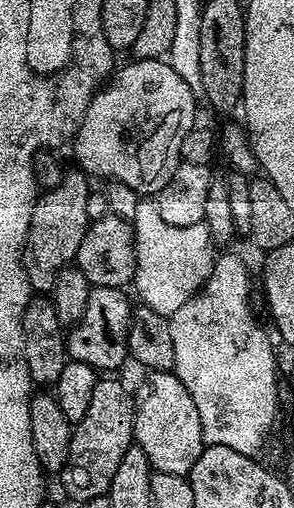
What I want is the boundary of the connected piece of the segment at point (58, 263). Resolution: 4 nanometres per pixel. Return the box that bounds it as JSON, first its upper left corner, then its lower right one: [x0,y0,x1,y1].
[23,168,92,292]

